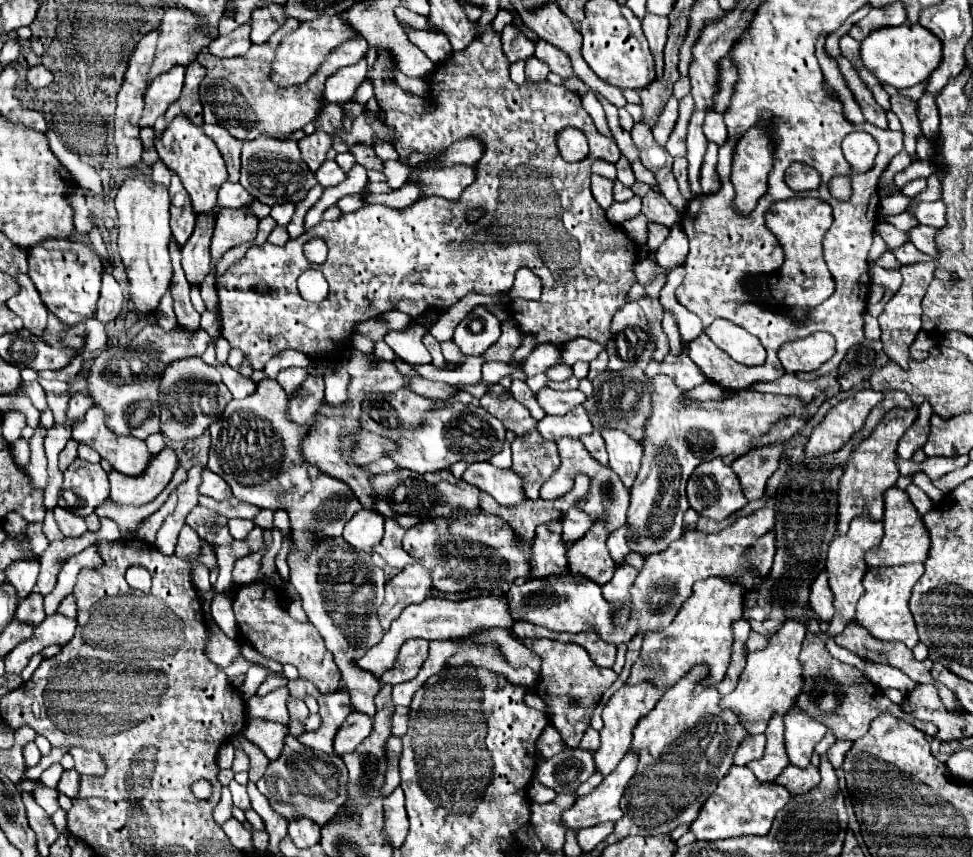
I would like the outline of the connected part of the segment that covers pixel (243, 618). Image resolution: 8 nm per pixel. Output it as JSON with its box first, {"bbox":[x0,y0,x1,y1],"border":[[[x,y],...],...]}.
{"bbox":[234,582,340,692],"border":[[[252,582],[246,586],[238,586],[234,598],[234,612],[240,632],[238,642],[254,644],[254,648],[258,652],[264,652],[266,658],[296,666],[300,670],[300,676],[314,682],[316,688],[320,688],[320,692],[332,692],[340,686],[338,666],[334,664],[330,652],[326,652],[326,646],[322,644],[318,630],[314,630],[310,622],[300,624],[294,618],[290,618],[288,610],[280,606],[276,590],[268,582]]]}

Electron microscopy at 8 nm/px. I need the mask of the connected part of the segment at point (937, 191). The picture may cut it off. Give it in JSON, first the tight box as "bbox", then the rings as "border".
{"bbox":[912,174,942,204],"border":[[[932,174],[932,176],[928,178],[928,182],[930,182],[930,184],[926,186],[926,190],[923,190],[919,195],[912,199],[912,204],[936,202],[936,200],[940,200],[940,198],[942,198],[942,184],[940,184],[938,176],[936,176],[936,174]]]}

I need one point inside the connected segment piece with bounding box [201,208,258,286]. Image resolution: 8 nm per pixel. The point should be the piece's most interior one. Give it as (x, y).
(233, 227)

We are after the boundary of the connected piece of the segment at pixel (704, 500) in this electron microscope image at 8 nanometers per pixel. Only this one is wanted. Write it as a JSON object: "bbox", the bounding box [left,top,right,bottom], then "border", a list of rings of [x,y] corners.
{"bbox":[688,460,748,522],"border":[[[710,460],[692,472],[688,480],[688,504],[700,516],[720,522],[742,510],[748,500],[742,496],[734,470],[722,464],[722,460]]]}

